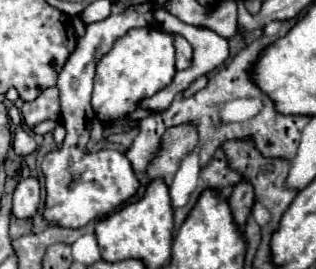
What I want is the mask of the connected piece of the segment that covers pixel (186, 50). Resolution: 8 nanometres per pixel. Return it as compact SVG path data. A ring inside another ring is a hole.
M174 36L174 48L176 48L176 68L186 70L192 62L192 46L184 36Z

